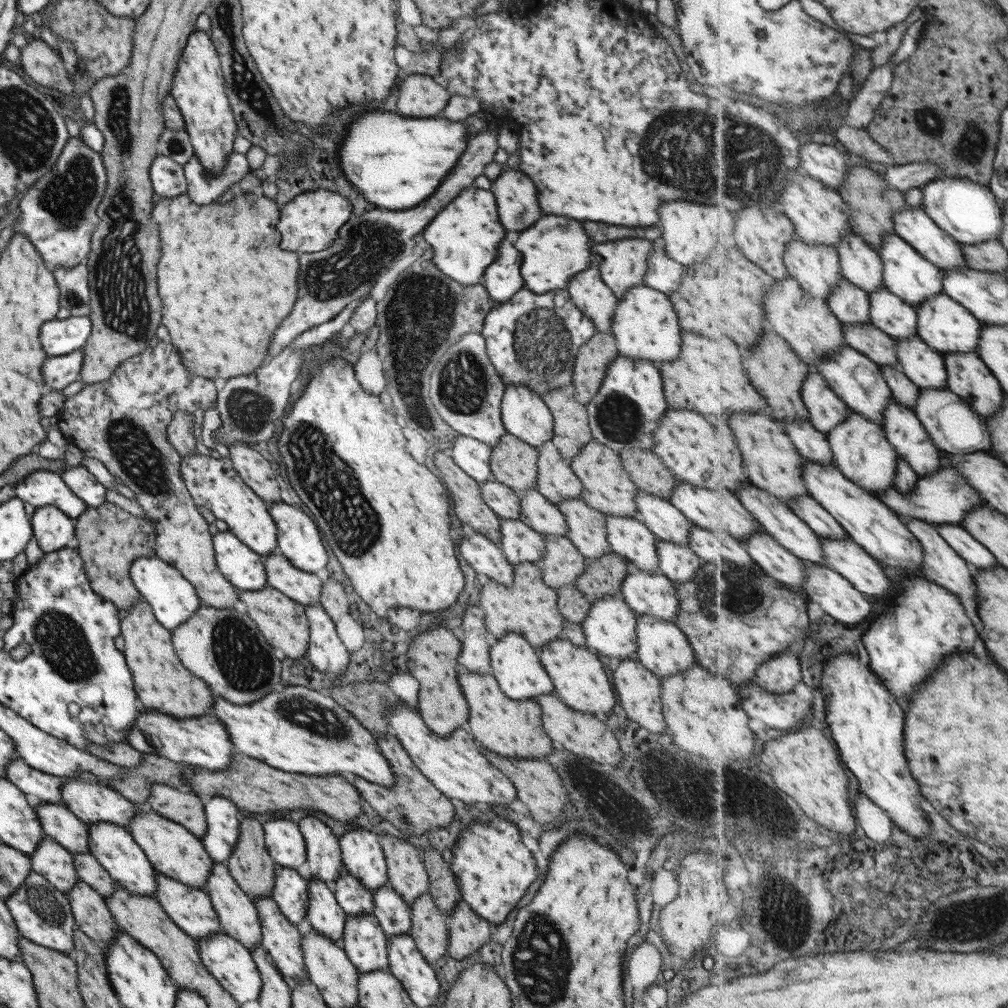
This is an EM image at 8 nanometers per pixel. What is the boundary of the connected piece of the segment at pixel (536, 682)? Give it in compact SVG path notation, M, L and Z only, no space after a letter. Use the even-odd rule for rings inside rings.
M508 633L505 637L492 639L489 646L489 666L491 676L496 680L499 690L511 700L535 699L543 694L554 694L549 675L541 666L538 652L523 637Z

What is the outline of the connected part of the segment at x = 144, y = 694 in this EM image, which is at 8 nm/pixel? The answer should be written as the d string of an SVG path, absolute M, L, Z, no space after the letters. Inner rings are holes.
M144 601L135 602L131 608L121 612L120 636L123 638L123 656L131 673L133 690L138 704L147 710L157 710L171 718L193 718L203 716L213 706L213 696L203 680L193 676L179 662L173 645L171 632L160 626Z

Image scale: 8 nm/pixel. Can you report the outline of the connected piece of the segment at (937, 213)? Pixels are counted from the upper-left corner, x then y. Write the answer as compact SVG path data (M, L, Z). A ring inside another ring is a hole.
M935 179L920 188L923 209L955 240L962 244L981 244L1000 240L1005 226L1002 202L990 186L969 179Z

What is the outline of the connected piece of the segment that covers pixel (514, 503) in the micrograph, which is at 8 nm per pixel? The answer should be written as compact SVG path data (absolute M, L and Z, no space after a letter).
M493 478L479 484L483 503L499 518L518 520L521 508L518 494Z

